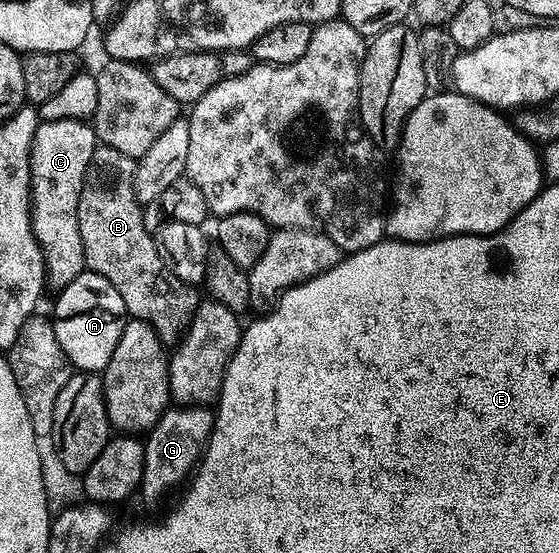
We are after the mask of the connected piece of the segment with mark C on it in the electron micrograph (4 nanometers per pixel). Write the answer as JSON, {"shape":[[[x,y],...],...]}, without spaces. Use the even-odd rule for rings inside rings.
{"shape":[[[84,119],[41,120],[31,138],[29,217],[33,219],[33,233],[45,259],[45,278],[48,287],[53,290],[71,286],[71,282],[86,271],[77,211],[87,166],[91,162],[91,154],[95,154],[98,147],[93,125]]]}

